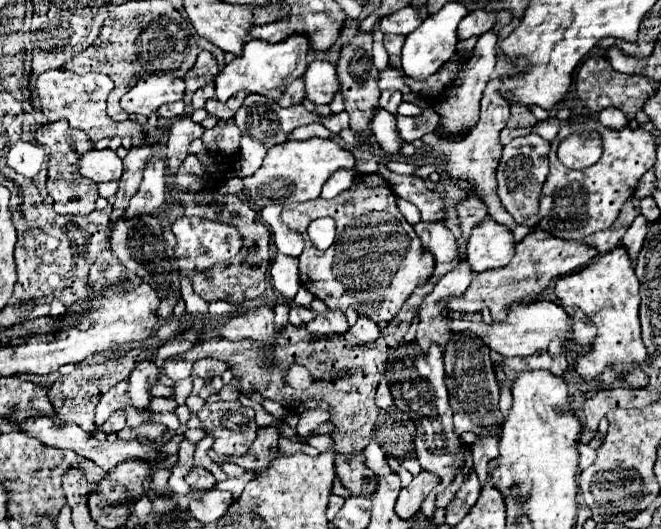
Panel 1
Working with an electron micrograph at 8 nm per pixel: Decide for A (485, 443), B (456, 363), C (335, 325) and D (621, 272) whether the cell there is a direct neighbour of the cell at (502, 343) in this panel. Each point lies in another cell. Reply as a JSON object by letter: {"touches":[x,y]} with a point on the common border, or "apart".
{"A":"apart","B":{"touches":[475,334]},"C":"apart","D":{"touches":[585,314]}}

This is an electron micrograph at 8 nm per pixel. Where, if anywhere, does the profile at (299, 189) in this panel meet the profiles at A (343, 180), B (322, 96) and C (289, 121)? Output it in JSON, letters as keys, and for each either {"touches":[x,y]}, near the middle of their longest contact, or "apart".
{"A":{"touches":[332,174]},"B":"apart","C":{"touches":[264,156]}}

